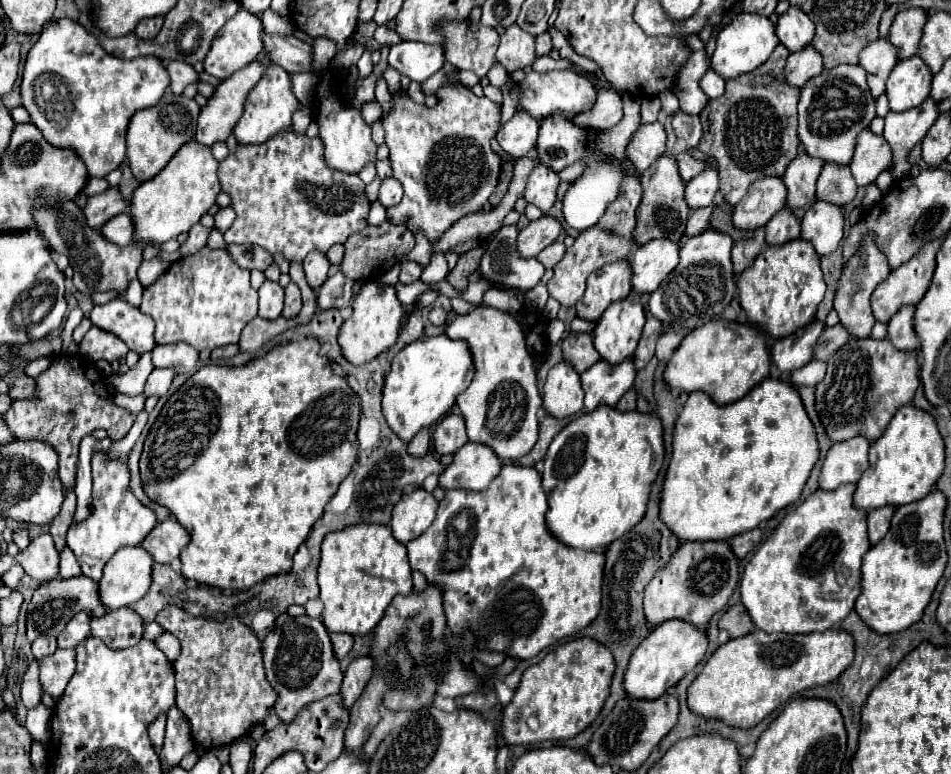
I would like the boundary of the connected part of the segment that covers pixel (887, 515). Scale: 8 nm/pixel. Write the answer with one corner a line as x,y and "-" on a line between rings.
877,508
877,512
867,512
871,544
877,544
887,534
893,512
895,512
895,508

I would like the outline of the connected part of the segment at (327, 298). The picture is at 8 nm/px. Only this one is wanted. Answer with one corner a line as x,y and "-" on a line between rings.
337,272
325,280
325,284
317,290
317,308
345,308
351,306
353,300
353,280
349,280
343,272

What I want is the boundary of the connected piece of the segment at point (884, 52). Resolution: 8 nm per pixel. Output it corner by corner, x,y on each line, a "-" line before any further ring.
879,38
863,48
863,52
859,54
859,64
867,70
871,94
879,98
885,92
885,82
893,66
897,64
897,50
887,42
887,38

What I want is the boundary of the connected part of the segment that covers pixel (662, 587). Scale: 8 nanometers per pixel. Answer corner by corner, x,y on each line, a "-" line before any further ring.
683,542
671,556
669,564
659,568
649,586
645,588
645,616
649,626
657,626
665,620
679,618
707,628
713,614
723,610
739,582
739,560
733,556
729,542

